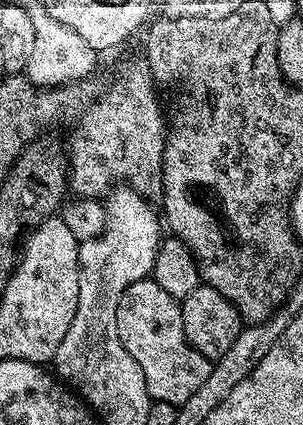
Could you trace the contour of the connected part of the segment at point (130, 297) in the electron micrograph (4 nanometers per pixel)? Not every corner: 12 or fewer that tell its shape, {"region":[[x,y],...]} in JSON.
{"region":[[156,281],[118,299],[118,339],[153,401],[178,407],[210,379]]}

